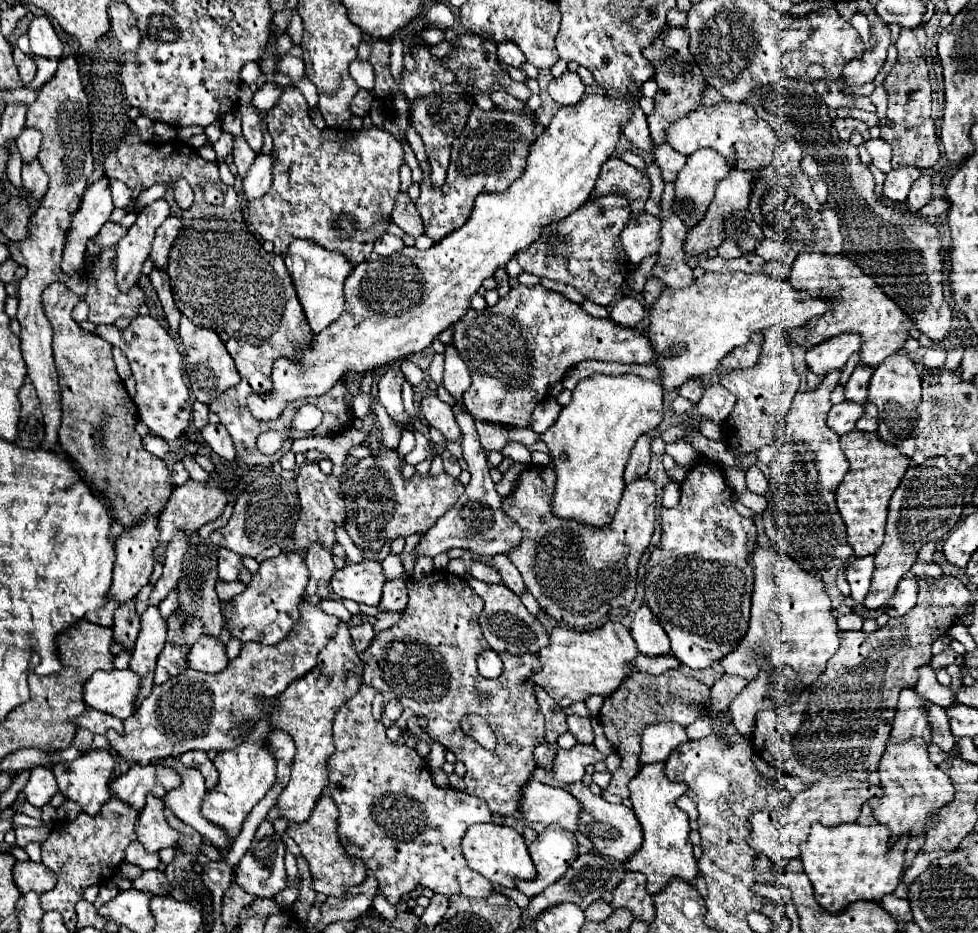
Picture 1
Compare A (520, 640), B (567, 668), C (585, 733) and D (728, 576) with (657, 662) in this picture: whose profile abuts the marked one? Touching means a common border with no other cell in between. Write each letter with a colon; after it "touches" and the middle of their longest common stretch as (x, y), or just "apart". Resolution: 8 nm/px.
A: apart
B: touches (633, 662)
C: apart
D: touches (675, 657)

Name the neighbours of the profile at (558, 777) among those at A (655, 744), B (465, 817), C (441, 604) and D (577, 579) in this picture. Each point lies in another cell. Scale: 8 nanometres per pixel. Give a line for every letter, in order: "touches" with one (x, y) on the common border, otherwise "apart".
A: apart
B: apart
C: touches (530, 772)
D: apart

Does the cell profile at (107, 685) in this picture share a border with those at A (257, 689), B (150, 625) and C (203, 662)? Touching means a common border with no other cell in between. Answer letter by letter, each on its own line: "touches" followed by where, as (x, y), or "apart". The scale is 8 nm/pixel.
A: touches (130, 714)
B: touches (140, 683)
C: apart

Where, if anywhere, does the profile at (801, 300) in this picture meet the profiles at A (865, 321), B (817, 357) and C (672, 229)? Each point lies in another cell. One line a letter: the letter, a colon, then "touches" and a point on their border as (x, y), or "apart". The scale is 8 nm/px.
A: touches (812, 297)
B: apart
C: touches (679, 287)

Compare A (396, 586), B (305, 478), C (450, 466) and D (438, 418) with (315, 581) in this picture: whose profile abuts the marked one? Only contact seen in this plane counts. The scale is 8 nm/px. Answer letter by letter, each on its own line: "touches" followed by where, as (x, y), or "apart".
A: apart
B: touches (317, 542)
C: apart
D: apart

